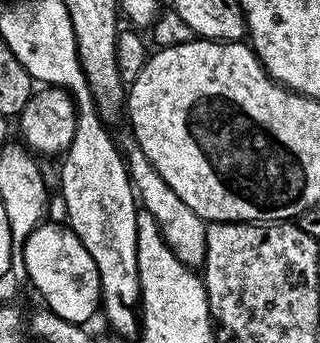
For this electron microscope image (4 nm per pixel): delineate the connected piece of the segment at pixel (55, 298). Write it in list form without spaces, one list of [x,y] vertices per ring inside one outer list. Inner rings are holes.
[[[42,223],[31,231],[23,246],[28,284],[33,284],[41,292],[45,300],[42,302],[52,313],[80,326],[98,316],[101,304],[99,271],[95,267],[95,259],[87,255],[87,247],[83,247],[68,224]]]

